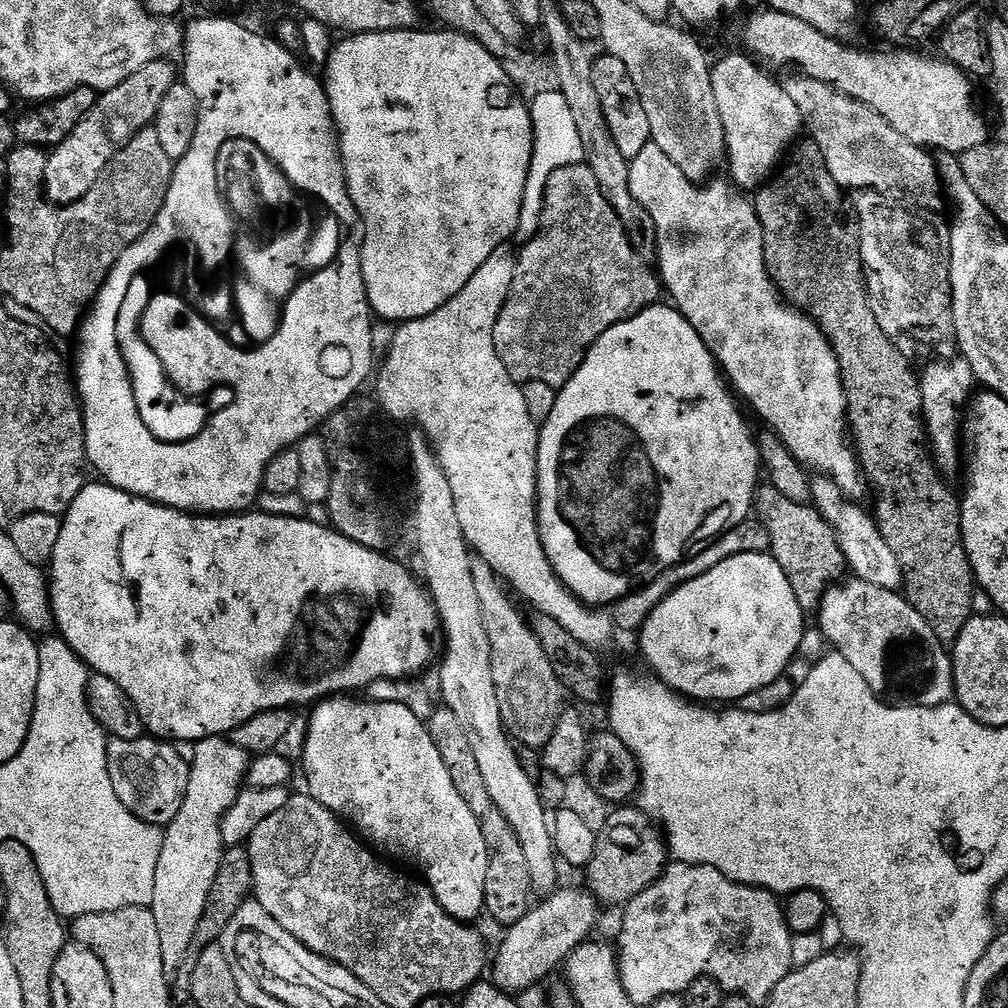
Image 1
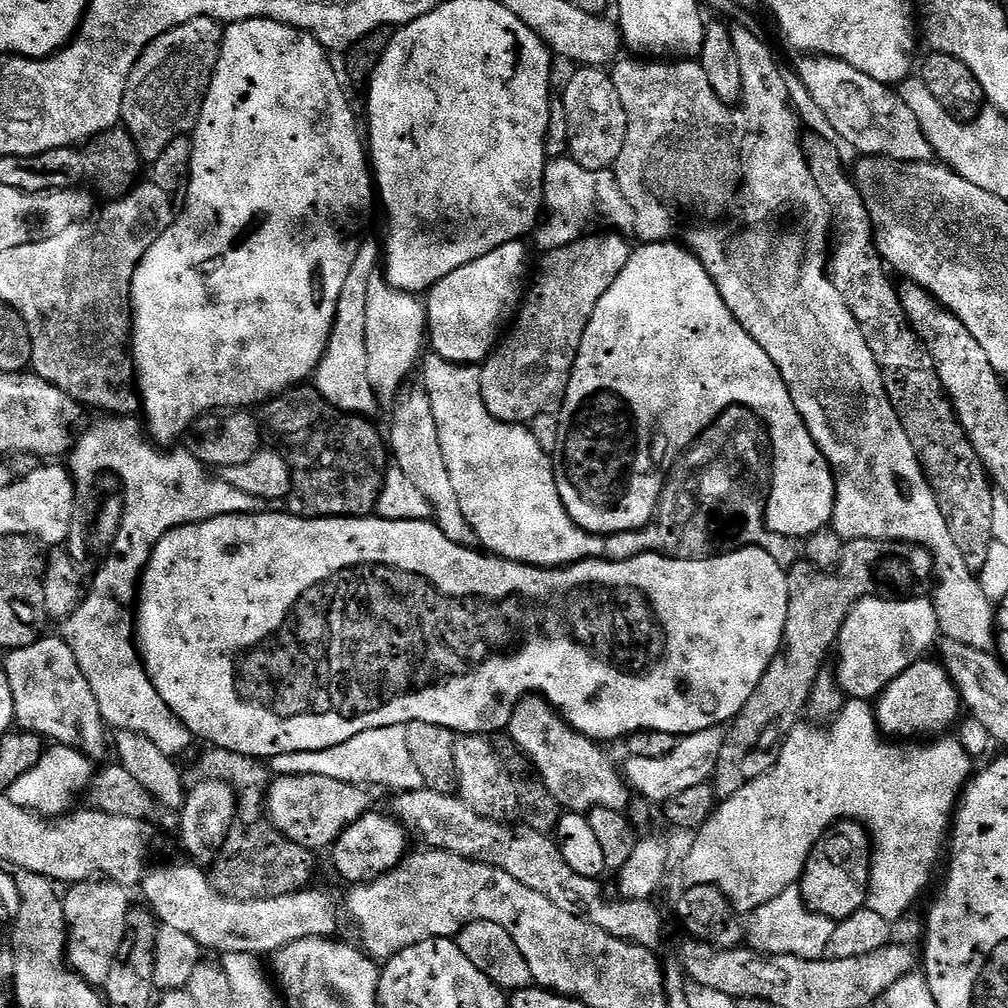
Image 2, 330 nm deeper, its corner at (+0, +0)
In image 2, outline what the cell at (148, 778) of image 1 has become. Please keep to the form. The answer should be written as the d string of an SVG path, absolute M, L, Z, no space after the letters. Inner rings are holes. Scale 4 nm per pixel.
M45 635L25 648L14 648L7 653L2 671L14 694L15 723L23 731L35 732L45 741L66 748L77 748L89 760L99 762L110 752L110 740L104 737L106 725L98 710L98 698L78 666L74 650L59 635Z

